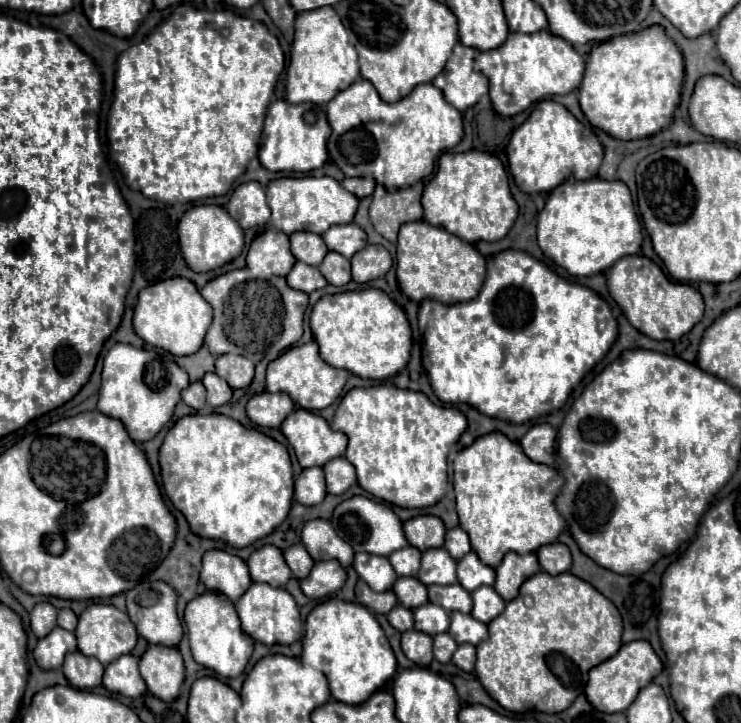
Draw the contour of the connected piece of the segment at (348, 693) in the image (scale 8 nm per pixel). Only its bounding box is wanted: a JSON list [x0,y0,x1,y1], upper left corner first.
[300,599,398,705]

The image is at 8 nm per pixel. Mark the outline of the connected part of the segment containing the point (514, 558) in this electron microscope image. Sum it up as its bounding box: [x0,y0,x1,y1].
[494,553,540,601]

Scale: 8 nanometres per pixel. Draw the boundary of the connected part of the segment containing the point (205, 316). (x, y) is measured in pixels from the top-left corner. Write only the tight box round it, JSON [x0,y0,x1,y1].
[134,277,212,355]

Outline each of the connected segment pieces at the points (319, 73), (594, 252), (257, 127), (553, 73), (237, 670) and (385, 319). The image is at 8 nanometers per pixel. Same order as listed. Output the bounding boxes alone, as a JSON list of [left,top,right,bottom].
[[286,7,360,105],[538,177,642,277],[108,5,285,203],[474,29,584,117],[184,589,254,677],[310,289,412,381]]

